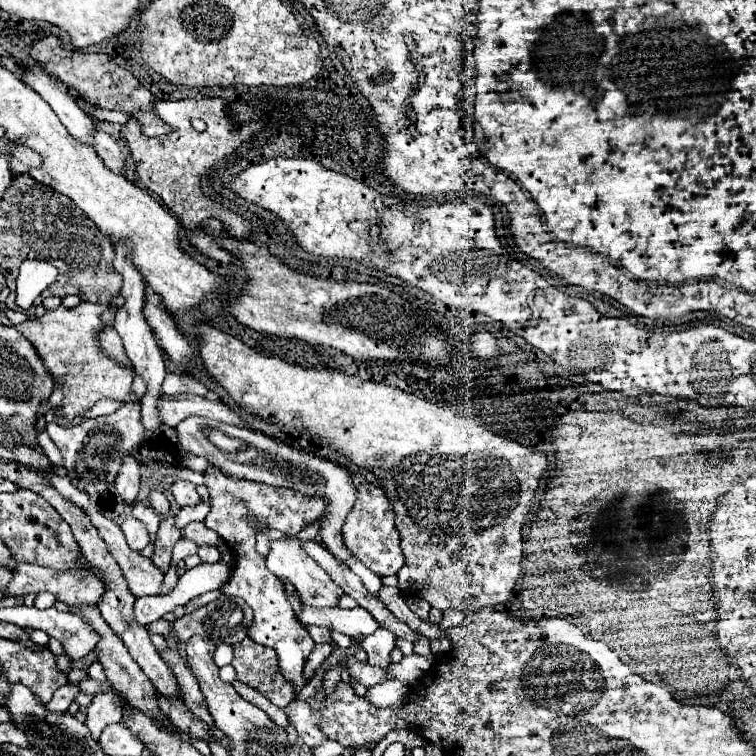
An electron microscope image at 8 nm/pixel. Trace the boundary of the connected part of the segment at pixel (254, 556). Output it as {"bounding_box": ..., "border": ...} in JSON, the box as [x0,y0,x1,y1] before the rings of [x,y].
{"bounding_box":[203,467,327,691],"border":[[[209,467],[205,471],[205,477],[207,477],[205,485],[211,493],[211,511],[203,523],[209,529],[215,529],[219,537],[235,551],[231,579],[223,585],[223,593],[241,597],[253,609],[255,621],[249,627],[249,637],[255,643],[269,645],[271,649],[277,651],[283,677],[295,685],[295,691],[299,691],[301,687],[305,687],[303,665],[309,653],[313,651],[315,641],[311,639],[307,629],[295,619],[291,603],[287,599],[285,585],[275,575],[271,575],[271,571],[267,571],[265,557],[255,551],[255,527],[251,527],[249,517],[255,515],[259,523],[271,529],[297,535],[303,527],[323,517],[327,499],[319,495],[303,495],[301,491],[295,491],[291,487],[275,487],[249,479],[231,479],[229,475],[223,475],[223,471],[219,471],[217,467]]]}

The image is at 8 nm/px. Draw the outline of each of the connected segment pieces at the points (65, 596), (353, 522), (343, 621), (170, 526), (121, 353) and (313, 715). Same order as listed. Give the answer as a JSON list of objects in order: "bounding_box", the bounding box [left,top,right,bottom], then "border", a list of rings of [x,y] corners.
[{"bounding_box":[7,563,105,607],"border":[[[19,563],[19,567],[13,571],[13,581],[7,587],[7,595],[27,595],[27,593],[41,593],[41,591],[53,593],[57,601],[63,601],[71,607],[99,605],[101,597],[105,593],[105,581],[101,579],[101,575],[95,569],[87,569],[87,571],[53,571],[49,567]]]},{"bounding_box":[341,483,405,577],"border":[[[361,483],[357,487],[357,501],[347,515],[341,533],[345,545],[355,553],[355,557],[361,559],[365,567],[369,567],[379,577],[395,575],[403,567],[405,557],[399,549],[399,533],[393,525],[393,507],[381,487],[375,487],[371,483]]]},{"bounding_box":[299,607,379,639],"border":[[[303,607],[299,613],[299,621],[305,625],[319,625],[327,627],[333,631],[339,631],[343,635],[349,635],[353,639],[367,637],[377,631],[379,623],[375,623],[375,617],[363,609],[313,609],[313,607]]]},{"bounding_box":[153,515,183,573],"border":[[[167,515],[161,523],[159,523],[159,531],[157,531],[157,539],[155,539],[155,555],[153,555],[153,563],[159,565],[163,569],[163,573],[167,573],[169,563],[171,563],[171,553],[173,553],[173,545],[181,539],[183,529],[179,529],[175,525],[175,515]]]},{"bounding_box":[101,327,131,367],"border":[[[105,327],[105,331],[101,333],[101,347],[105,349],[107,355],[111,355],[111,359],[119,361],[119,363],[127,363],[127,367],[131,367],[131,361],[127,359],[125,355],[125,349],[123,349],[123,343],[121,343],[121,337],[117,335],[117,331],[113,327]]]},{"bounding_box":[285,701,327,749],"border":[[[293,701],[285,707],[285,713],[293,719],[295,729],[299,737],[309,745],[311,749],[319,747],[321,743],[327,743],[327,735],[323,735],[323,729],[319,727],[319,713],[305,701]]]}]

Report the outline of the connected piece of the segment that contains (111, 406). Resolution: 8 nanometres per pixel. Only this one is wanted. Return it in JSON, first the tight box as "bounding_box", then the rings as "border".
{"bounding_box":[83,399,121,417],"border":[[[101,399],[91,411],[87,411],[83,417],[97,417],[97,415],[109,415],[113,413],[117,407],[121,407],[121,403],[115,403],[111,399]]]}

